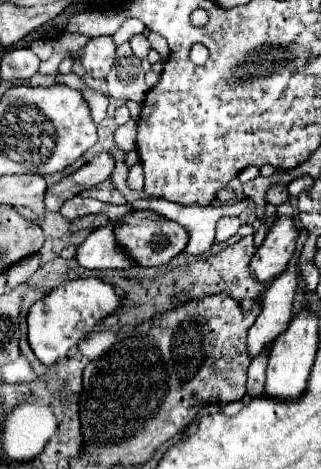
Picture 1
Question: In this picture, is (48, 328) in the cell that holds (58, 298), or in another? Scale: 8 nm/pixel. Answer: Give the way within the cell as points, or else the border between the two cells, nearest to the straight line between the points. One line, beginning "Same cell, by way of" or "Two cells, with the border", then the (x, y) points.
Same cell, by way of (58, 313)

